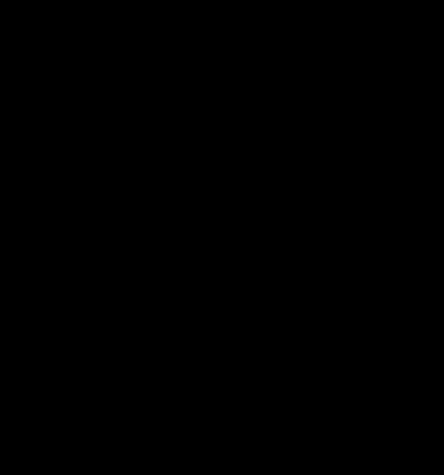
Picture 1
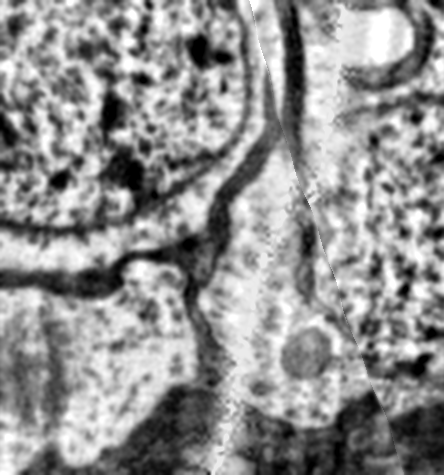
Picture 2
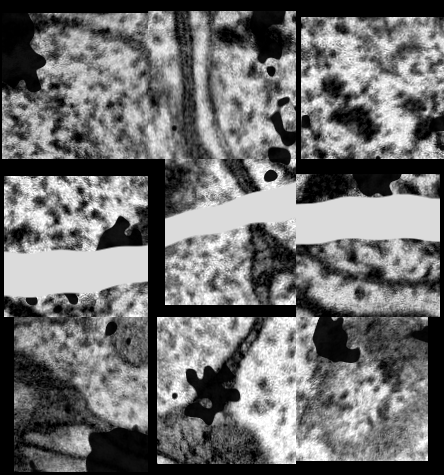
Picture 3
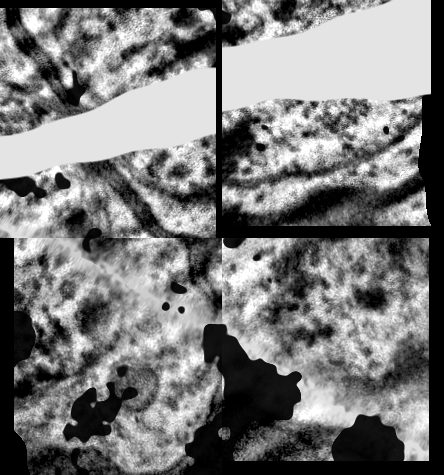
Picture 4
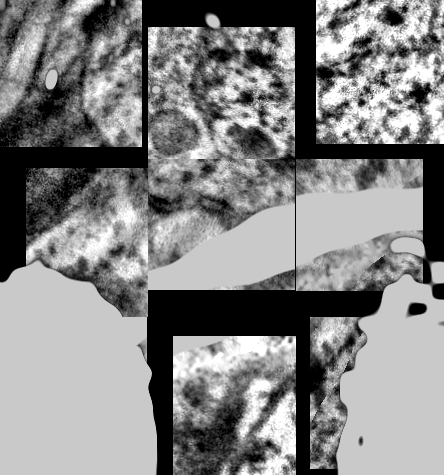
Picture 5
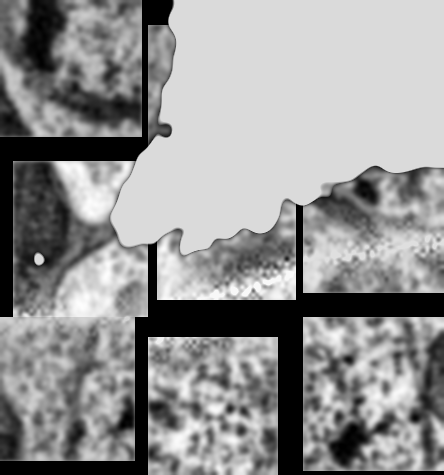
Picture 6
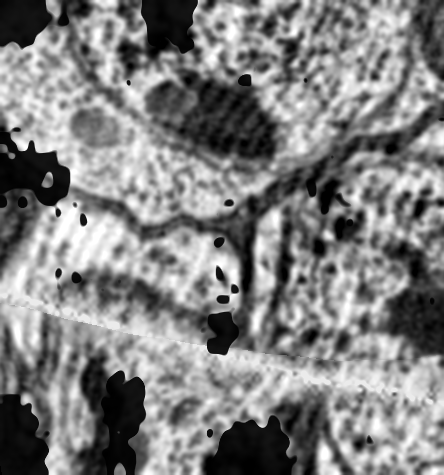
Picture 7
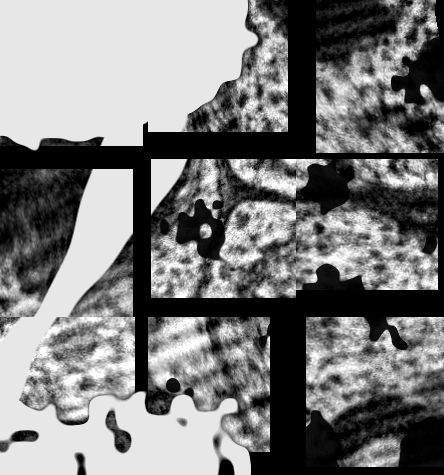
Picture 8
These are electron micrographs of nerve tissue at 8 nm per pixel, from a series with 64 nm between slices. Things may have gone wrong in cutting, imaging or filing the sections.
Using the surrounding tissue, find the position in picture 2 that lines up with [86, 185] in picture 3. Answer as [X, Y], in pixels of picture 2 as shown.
[372, 266]

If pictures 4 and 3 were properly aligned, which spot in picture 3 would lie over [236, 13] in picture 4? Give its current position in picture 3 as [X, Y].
[381, 115]

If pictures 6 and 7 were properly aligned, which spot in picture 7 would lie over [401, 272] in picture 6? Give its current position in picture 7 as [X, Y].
[391, 110]

